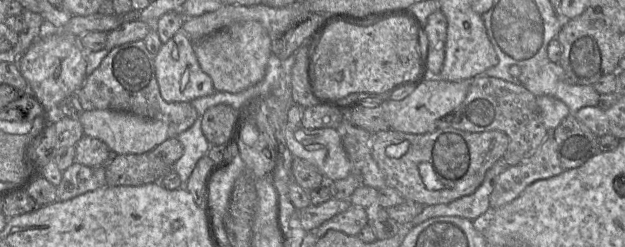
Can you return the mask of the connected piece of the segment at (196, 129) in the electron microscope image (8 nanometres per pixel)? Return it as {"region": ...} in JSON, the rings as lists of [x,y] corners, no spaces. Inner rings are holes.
{"region":[[[198,117],[190,128],[180,133],[177,139],[184,148],[182,157],[173,165],[175,171],[183,181],[183,186],[191,177],[199,160],[206,156],[211,148],[211,143],[202,131],[202,117]]]}

